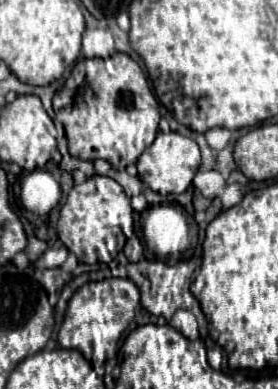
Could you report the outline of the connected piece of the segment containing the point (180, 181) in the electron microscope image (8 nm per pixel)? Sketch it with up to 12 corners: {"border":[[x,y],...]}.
{"border":[[157,132],[139,156],[139,178],[181,194],[201,164],[195,140]]}

